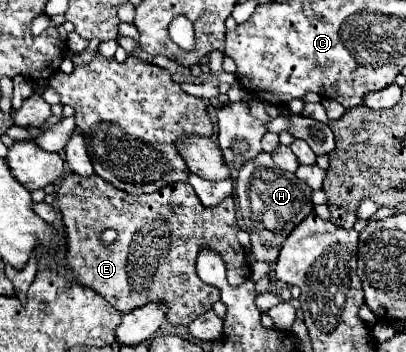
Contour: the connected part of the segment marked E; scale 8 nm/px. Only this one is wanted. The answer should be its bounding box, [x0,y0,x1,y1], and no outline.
[55,172,251,326]

